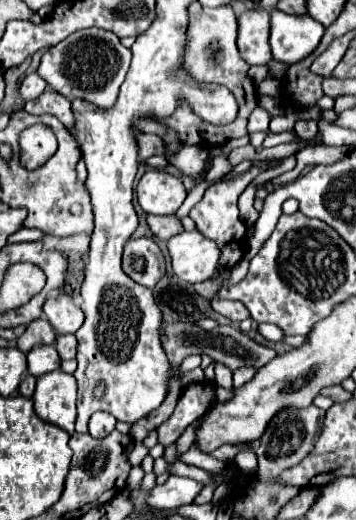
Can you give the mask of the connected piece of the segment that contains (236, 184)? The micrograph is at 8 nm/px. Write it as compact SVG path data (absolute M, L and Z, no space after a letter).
M251 168L251 170L243 172L243 174L233 176L233 178L227 180L227 182L219 182L219 184L209 186L209 188L205 190L203 198L201 198L201 200L191 208L191 212L189 212L189 216L191 216L191 218L195 220L195 224L197 224L197 230L199 230L203 236L215 240L217 246L221 248L223 258L221 258L221 262L219 262L219 270L221 270L221 268L233 268L233 266L243 258L243 254L245 254L245 250L247 250L247 238L245 238L247 228L245 228L245 224L239 220L237 198L239 198L239 194L245 190L245 186L247 186L257 174L261 174L261 168Z

